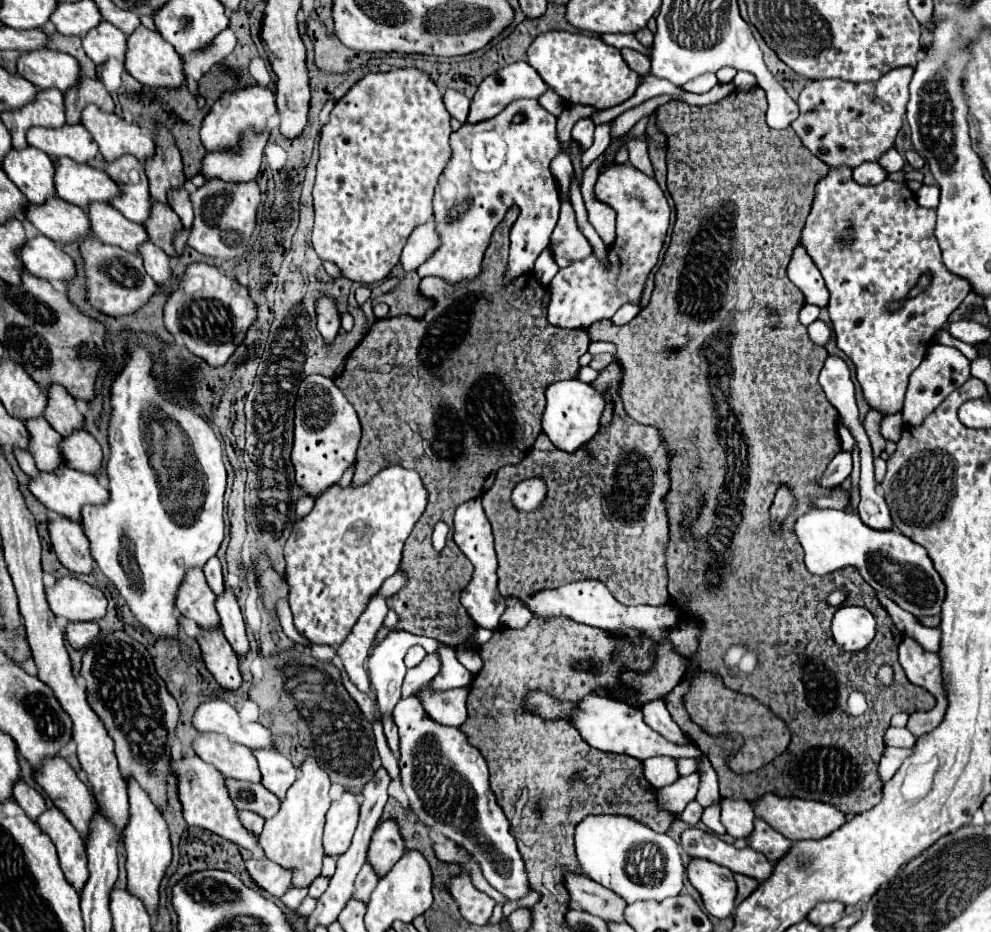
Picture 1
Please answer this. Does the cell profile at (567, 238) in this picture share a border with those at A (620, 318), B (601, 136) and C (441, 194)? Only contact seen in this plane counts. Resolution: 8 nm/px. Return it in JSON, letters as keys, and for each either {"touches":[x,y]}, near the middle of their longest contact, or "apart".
{"A":"apart","B":"apart","C":{"touches":[556,223]}}

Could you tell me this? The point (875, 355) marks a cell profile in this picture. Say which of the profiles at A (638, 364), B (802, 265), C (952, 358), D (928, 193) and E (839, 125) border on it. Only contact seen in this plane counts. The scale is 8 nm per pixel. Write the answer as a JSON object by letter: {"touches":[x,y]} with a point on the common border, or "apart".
{"A":{"touches":[811,205]},"B":{"touches":[819,271]},"C":{"touches":[909,376]},"D":{"touches":[922,205]},"E":{"touches":[841,167]}}

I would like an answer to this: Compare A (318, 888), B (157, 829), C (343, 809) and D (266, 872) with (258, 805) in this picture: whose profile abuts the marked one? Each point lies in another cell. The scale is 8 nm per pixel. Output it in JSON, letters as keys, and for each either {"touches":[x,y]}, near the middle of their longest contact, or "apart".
{"A":"apart","B":"apart","C":"apart","D":"apart"}

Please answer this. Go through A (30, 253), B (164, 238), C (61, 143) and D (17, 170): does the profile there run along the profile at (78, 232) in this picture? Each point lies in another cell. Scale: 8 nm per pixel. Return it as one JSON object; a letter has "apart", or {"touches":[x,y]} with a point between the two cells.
{"A":{"touches":[49,238]},"B":"apart","C":"apart","D":{"touches":[40,203]}}

